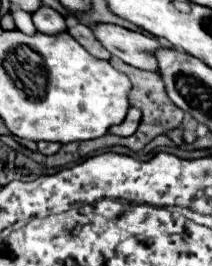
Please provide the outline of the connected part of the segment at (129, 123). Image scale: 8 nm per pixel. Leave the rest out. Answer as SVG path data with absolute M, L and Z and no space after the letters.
M130 107L130 109L128 109L128 113L126 113L124 121L122 121L120 125L112 127L112 129L110 129L110 133L120 135L120 137L134 135L134 133L136 133L136 129L138 129L138 125L140 125L140 119L142 119L142 113L140 113L136 107Z

